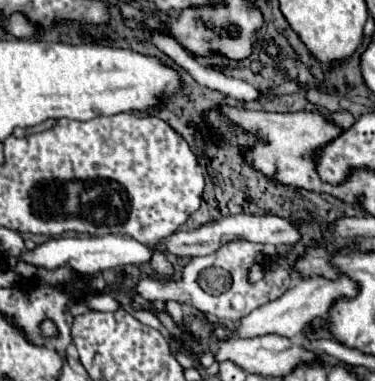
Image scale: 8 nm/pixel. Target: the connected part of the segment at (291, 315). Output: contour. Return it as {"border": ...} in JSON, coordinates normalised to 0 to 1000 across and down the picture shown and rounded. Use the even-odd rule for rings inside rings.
{"border":[[[904,719],[893,735],[877,735],[877,730],[861,730],[861,724],[829,724],[819,735],[803,735],[803,740],[781,745],[744,787],[728,787],[723,798],[707,798],[707,803],[685,808],[680,819],[669,819],[664,829],[653,829],[632,850],[579,856],[573,882],[595,892],[595,887],[616,887],[616,882],[675,887],[675,882],[701,882],[701,877],[744,877],[744,882],[765,882],[787,900],[797,898],[800,908],[827,919],[827,895],[808,877],[813,850],[829,845],[845,829],[872,829],[899,787],[947,782],[952,772],[957,772],[957,745],[941,730],[931,730],[925,719]]]}

